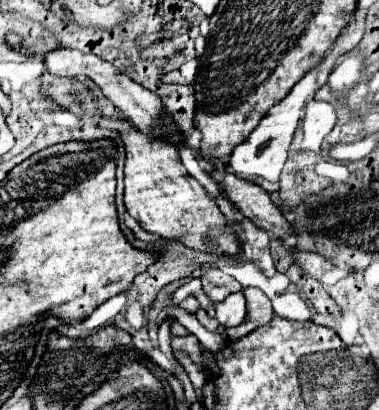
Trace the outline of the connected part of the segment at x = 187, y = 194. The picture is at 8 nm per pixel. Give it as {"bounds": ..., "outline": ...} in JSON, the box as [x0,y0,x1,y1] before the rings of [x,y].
{"bounds":[99,118,239,254],"outline":[[[101,118],[99,126],[117,130],[125,142],[125,206],[143,230],[163,238],[177,238],[185,246],[201,252],[237,254],[239,244],[227,228],[227,218],[203,186],[187,174],[175,146],[141,134],[129,120],[123,118]]]}

